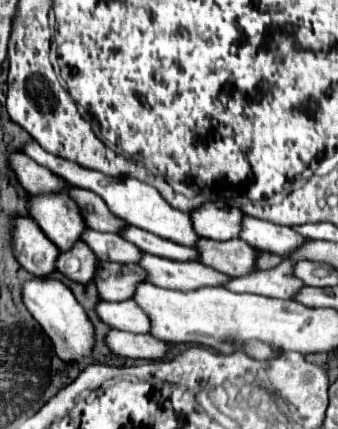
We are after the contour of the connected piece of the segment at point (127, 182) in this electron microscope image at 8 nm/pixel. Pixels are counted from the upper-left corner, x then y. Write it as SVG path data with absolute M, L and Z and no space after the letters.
M31 141L25 145L25 155L29 155L31 159L35 159L39 165L47 167L47 169L53 169L53 173L61 175L63 179L67 179L71 185L75 187L81 187L81 189L89 189L97 195L101 195L101 199L107 203L107 207L121 219L125 219L127 223L135 225L135 227L141 227L141 229L147 229L151 233L157 233L159 237L165 237L169 241L177 241L179 245L197 245L197 241L201 239L197 235L197 231L193 229L193 223L191 223L191 215L189 213L183 213L179 209L173 209L163 197L161 193L149 185L149 183L143 183L139 179L131 179L131 177L109 177L101 171L93 171L93 169L85 169L81 165L77 165L75 161L67 161L67 159L61 159L57 155L51 155L47 153L39 143Z

